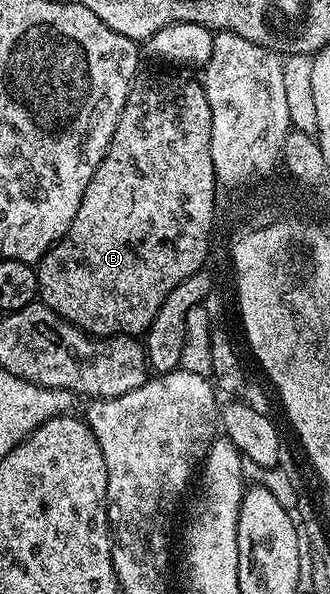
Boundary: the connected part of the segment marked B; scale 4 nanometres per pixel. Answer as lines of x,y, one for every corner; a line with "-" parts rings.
138,72
133,78
133,86
129,88
127,103
119,115
119,123
115,127
115,135
109,144
109,150
99,163
91,183
87,183
87,191
75,211
75,219
71,227
53,246
36,262
37,287
40,304
46,305
53,312
54,318
69,321
72,328
93,339
110,337
132,337
144,334
155,319
159,307
163,307
163,299
183,283
191,275
202,272
206,268
205,260
209,257
209,236
213,233
213,212
217,209
217,189
219,182
213,173
211,159
211,107
207,103
205,86
193,77
184,77
184,72
145,73

